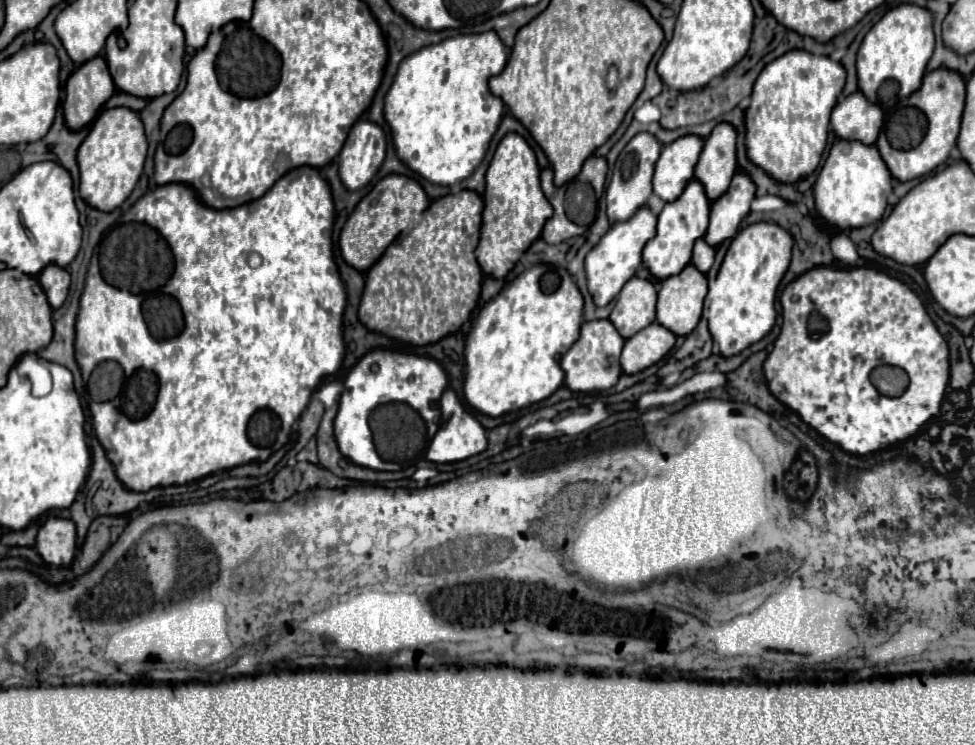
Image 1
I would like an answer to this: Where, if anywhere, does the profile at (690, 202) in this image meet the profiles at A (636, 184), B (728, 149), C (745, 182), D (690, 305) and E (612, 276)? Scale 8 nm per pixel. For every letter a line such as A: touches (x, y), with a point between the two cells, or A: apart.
A: apart
B: touches (703, 189)
C: touches (708, 219)
D: touches (676, 273)
E: touches (649, 239)

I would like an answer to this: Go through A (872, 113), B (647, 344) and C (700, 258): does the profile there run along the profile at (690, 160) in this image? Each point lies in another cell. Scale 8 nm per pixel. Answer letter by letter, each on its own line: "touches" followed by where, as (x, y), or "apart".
A: apart
B: apart
C: apart

